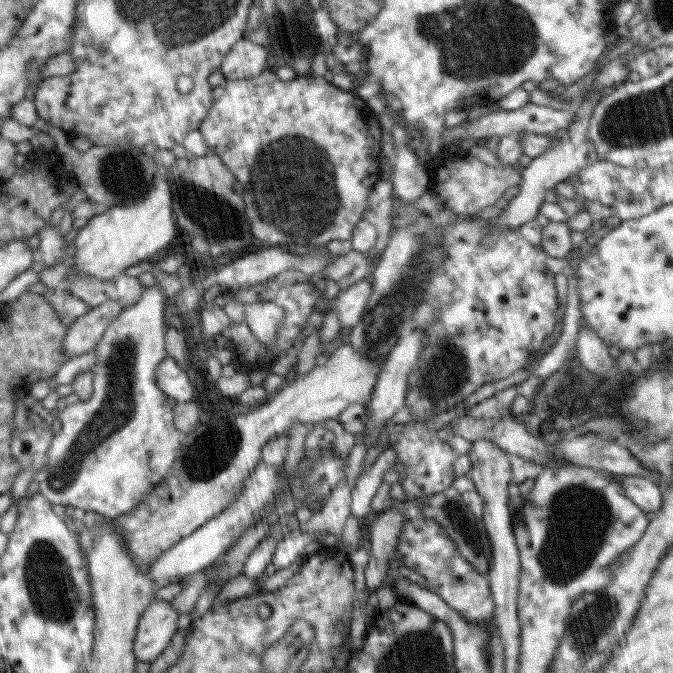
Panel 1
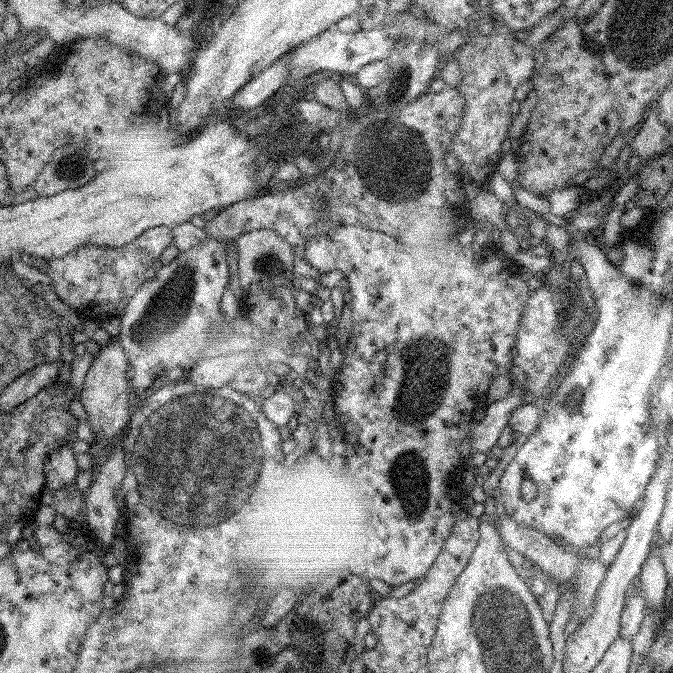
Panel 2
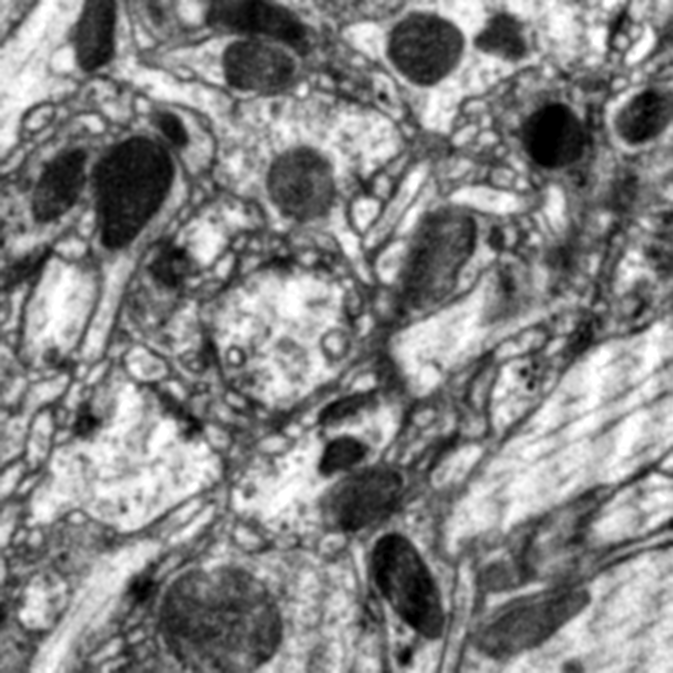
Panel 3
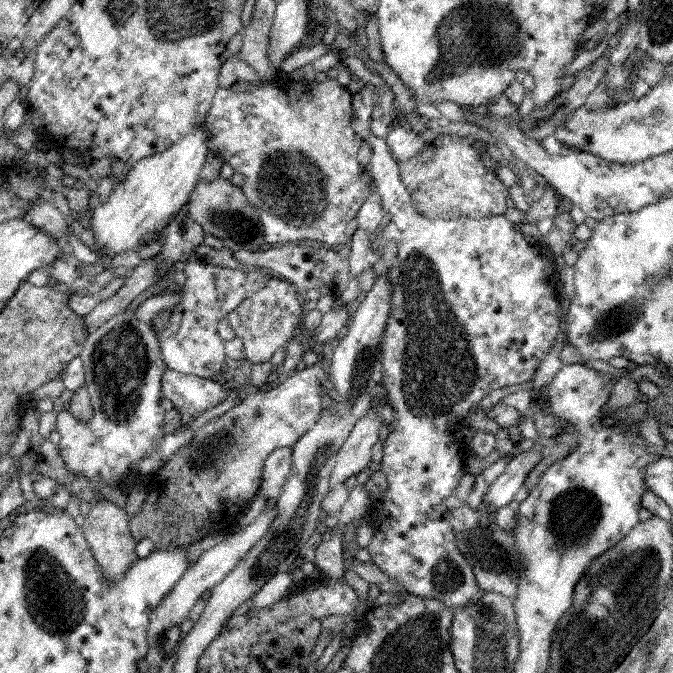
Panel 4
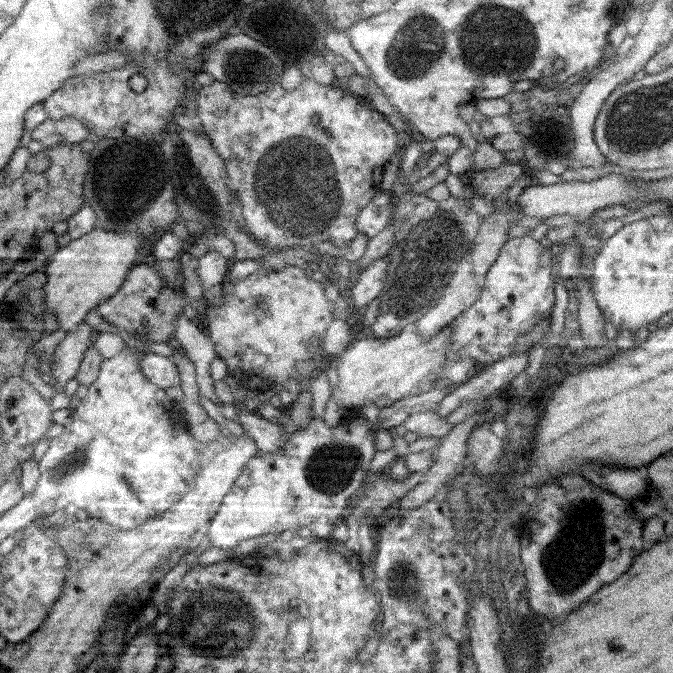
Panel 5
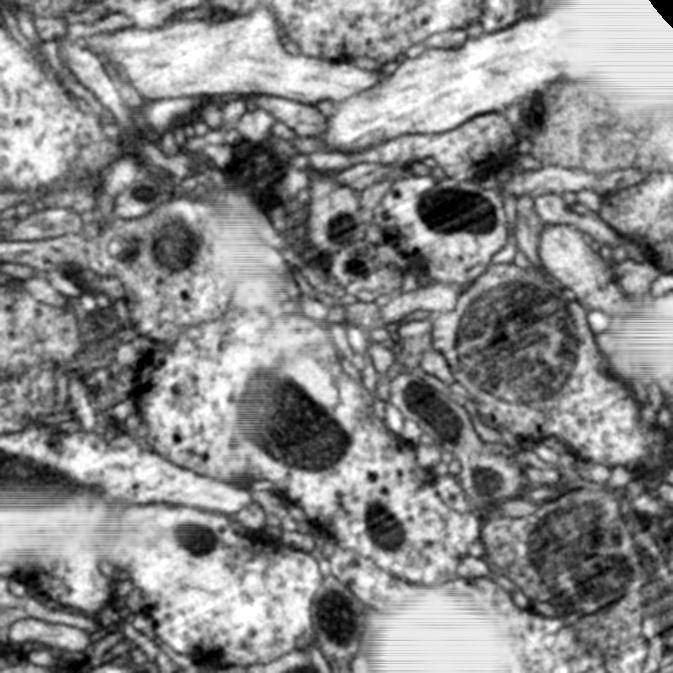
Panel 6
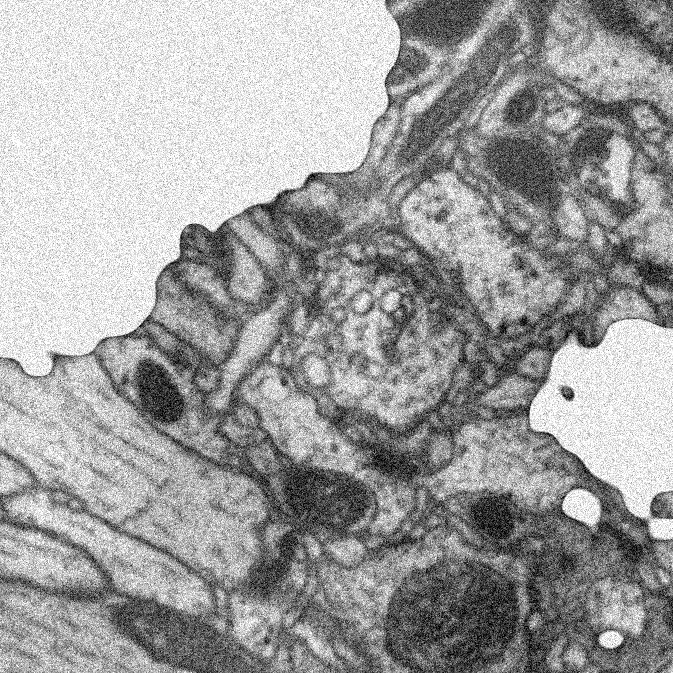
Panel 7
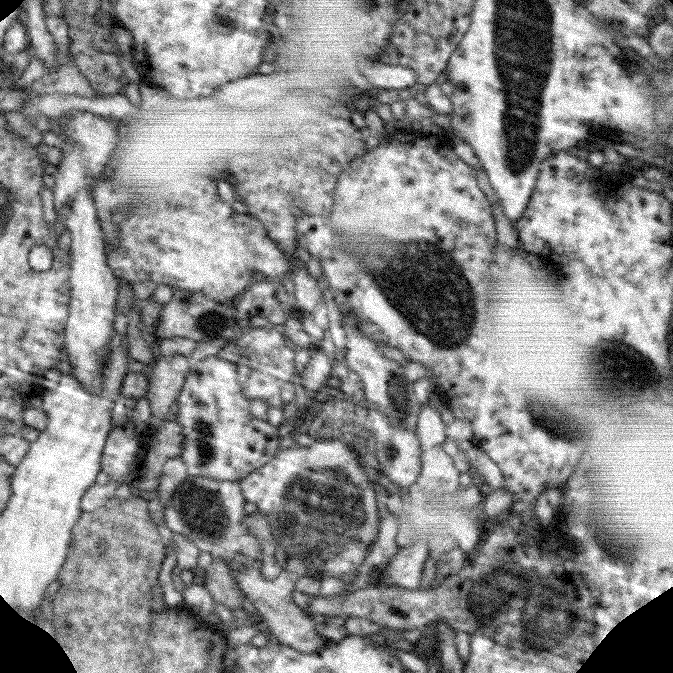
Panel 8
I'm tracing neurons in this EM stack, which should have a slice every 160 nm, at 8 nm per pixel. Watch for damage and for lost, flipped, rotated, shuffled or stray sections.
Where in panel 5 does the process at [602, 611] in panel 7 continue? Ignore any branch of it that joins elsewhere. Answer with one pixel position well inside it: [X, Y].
[34, 575]

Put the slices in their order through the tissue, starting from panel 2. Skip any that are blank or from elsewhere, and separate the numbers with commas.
2, 6, 8, 4, 1, 5, 3, 7

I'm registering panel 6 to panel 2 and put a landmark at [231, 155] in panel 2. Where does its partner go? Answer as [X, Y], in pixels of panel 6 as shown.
[301, 129]

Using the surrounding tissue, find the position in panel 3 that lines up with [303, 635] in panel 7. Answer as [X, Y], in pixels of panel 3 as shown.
[369, 635]

